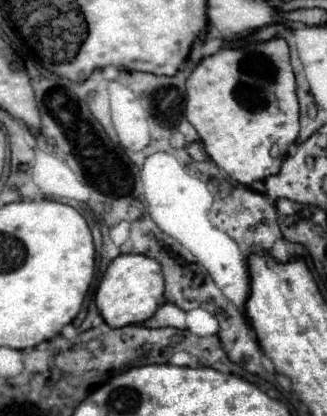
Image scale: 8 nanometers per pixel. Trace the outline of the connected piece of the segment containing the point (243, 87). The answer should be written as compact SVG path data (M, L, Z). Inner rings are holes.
M284 39L248 43L244 49L222 49L216 55L200 61L200 65L190 73L186 87L186 119L198 131L208 157L230 177L230 181L250 187L252 183L266 181L266 177L280 171L288 147L298 137L296 83L290 65L288 43Z

